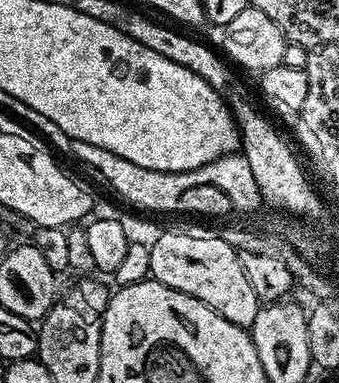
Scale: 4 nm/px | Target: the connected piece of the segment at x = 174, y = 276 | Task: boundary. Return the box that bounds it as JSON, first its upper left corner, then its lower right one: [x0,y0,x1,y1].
[150,232,261,329]

